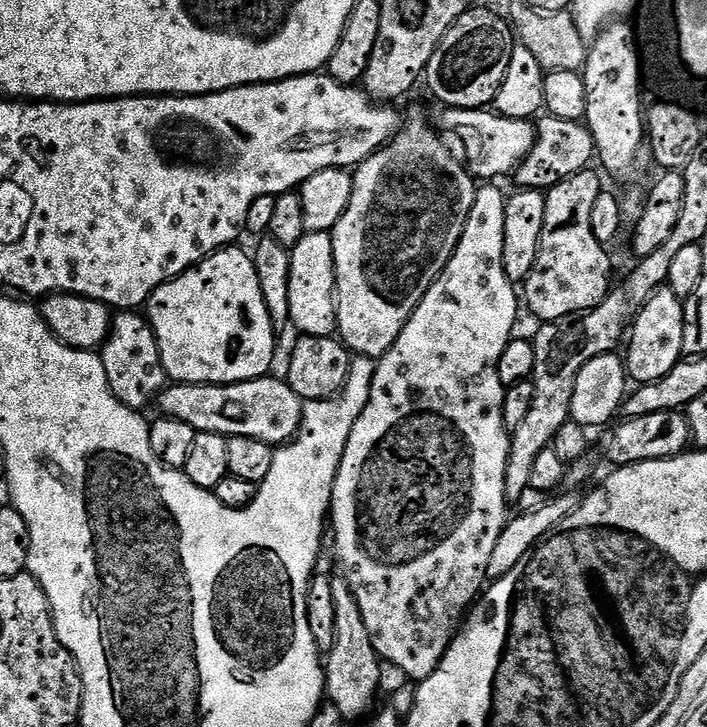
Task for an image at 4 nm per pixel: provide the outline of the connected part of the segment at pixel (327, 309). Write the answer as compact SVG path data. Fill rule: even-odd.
M308 232L290 250L290 286L288 287L288 319L291 327L297 328L297 333L306 336L330 336L336 332L336 267L334 266L334 252L332 250L332 237L326 232Z

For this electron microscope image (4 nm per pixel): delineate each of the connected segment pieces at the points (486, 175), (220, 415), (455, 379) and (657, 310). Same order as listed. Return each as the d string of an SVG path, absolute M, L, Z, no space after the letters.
M445 107L444 113L434 121L441 137L446 138L453 153L458 154L469 176L480 182L492 182L495 176L504 176L513 171L528 155L534 139L534 128L527 120L515 120L496 115L492 110Z
M275 375L261 376L258 380L247 380L241 384L178 384L169 383L158 397L160 412L174 418L178 422L186 422L194 426L197 432L213 432L219 436L245 436L258 438L258 442L266 442L273 446L283 446L300 431L300 415L296 408L301 404L298 394L290 390L287 379L275 380Z
M480 186L475 189L468 205L468 211L463 217L464 229L459 242L448 259L447 266L441 270L436 281L426 290L426 294L418 302L412 316L404 323L402 334L390 346L384 356L375 361L376 373L372 379L372 389L368 404L362 410L358 422L350 430L350 438L346 442L346 450L340 459L340 469L332 487L332 507L330 509L330 526L336 535L336 556L344 567L343 579L347 580L354 598L358 602L358 610L362 610L362 618L366 622L366 630L370 630L374 650L380 655L381 661L389 660L394 666L402 666L413 681L426 679L442 662L446 650L456 638L456 633L462 627L466 613L475 605L478 597L485 591L489 579L488 567L490 557L494 554L494 546L498 536L502 534L504 525L510 519L510 502L506 498L506 466L508 465L508 445L510 443L509 429L504 426L502 406L506 386L498 378L496 363L502 358L502 350L514 338L512 327L516 324L516 304L518 308L518 292L513 281L504 273L502 262L502 242L504 241L504 201L505 193L500 193L496 186Z
M657 290L652 293L644 304L641 304L634 319L630 324L630 335L627 337L628 344L628 364L626 372L629 377L636 379L637 385L649 384L674 370L674 366L681 363L684 343L682 334L684 333L684 304L681 297L675 296L671 290Z

